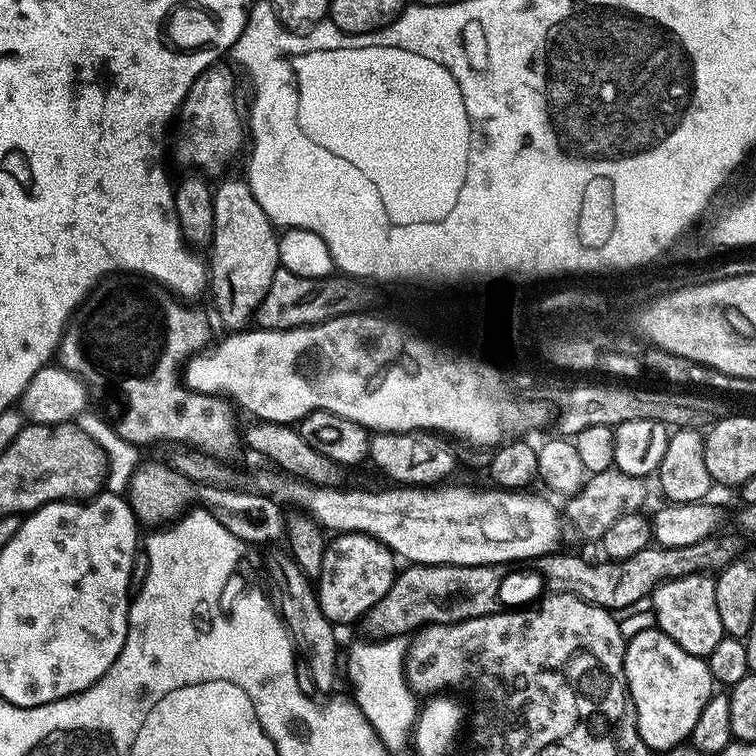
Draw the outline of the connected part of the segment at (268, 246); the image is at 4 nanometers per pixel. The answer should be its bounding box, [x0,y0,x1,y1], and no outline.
[210,179,280,330]

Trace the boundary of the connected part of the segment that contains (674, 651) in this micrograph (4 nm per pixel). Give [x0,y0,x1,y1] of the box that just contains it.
[624,626,714,754]

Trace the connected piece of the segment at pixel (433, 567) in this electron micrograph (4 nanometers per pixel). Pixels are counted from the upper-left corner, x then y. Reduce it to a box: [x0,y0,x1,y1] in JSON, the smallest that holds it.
[362,564,504,642]

